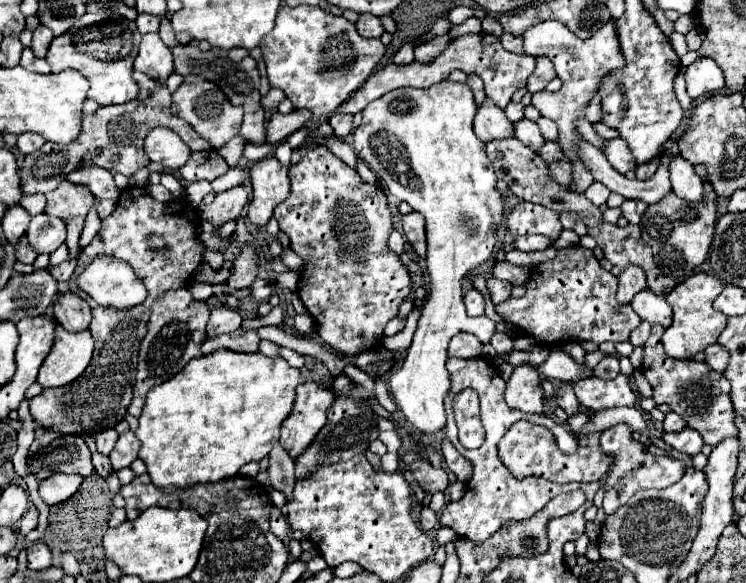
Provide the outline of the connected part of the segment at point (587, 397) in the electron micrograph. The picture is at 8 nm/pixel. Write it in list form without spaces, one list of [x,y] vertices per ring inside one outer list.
[[[617,375],[613,381],[603,381],[599,377],[579,379],[573,383],[575,395],[581,405],[591,411],[601,411],[607,407],[631,407],[637,403],[637,395],[629,385],[629,377]]]

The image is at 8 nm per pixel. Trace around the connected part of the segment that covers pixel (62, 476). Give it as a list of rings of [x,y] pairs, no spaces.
[[[59,473],[39,483],[39,495],[47,505],[57,505],[67,501],[71,495],[75,495],[81,483],[83,477],[77,473]]]

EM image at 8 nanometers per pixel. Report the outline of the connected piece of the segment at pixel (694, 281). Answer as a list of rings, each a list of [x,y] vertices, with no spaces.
[[[695,273],[691,277],[687,277],[685,281],[681,281],[669,295],[667,301],[673,309],[673,323],[669,329],[665,329],[663,333],[663,347],[665,353],[673,359],[691,359],[695,353],[705,351],[709,345],[717,343],[727,317],[719,311],[715,311],[711,307],[711,303],[715,301],[715,297],[723,291],[723,283],[707,273]]]

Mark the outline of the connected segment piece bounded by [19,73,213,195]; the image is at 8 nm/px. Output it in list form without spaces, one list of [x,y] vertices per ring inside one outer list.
[[[133,73],[133,75],[141,87],[141,93],[135,101],[129,101],[123,105],[101,107],[97,113],[91,115],[89,129],[83,129],[75,143],[69,143],[69,145],[45,143],[39,151],[25,155],[23,165],[19,169],[23,195],[53,191],[81,163],[93,163],[93,165],[109,169],[109,171],[115,169],[117,173],[131,177],[133,173],[137,173],[139,169],[149,165],[149,157],[145,157],[145,151],[143,151],[143,141],[145,141],[147,133],[159,125],[173,129],[191,147],[191,151],[213,149],[205,139],[199,139],[199,135],[195,135],[195,131],[191,131],[189,123],[183,123],[183,119],[171,115],[171,109],[169,109],[171,107],[171,93],[165,83],[147,79],[147,75],[143,75],[143,73]]]

